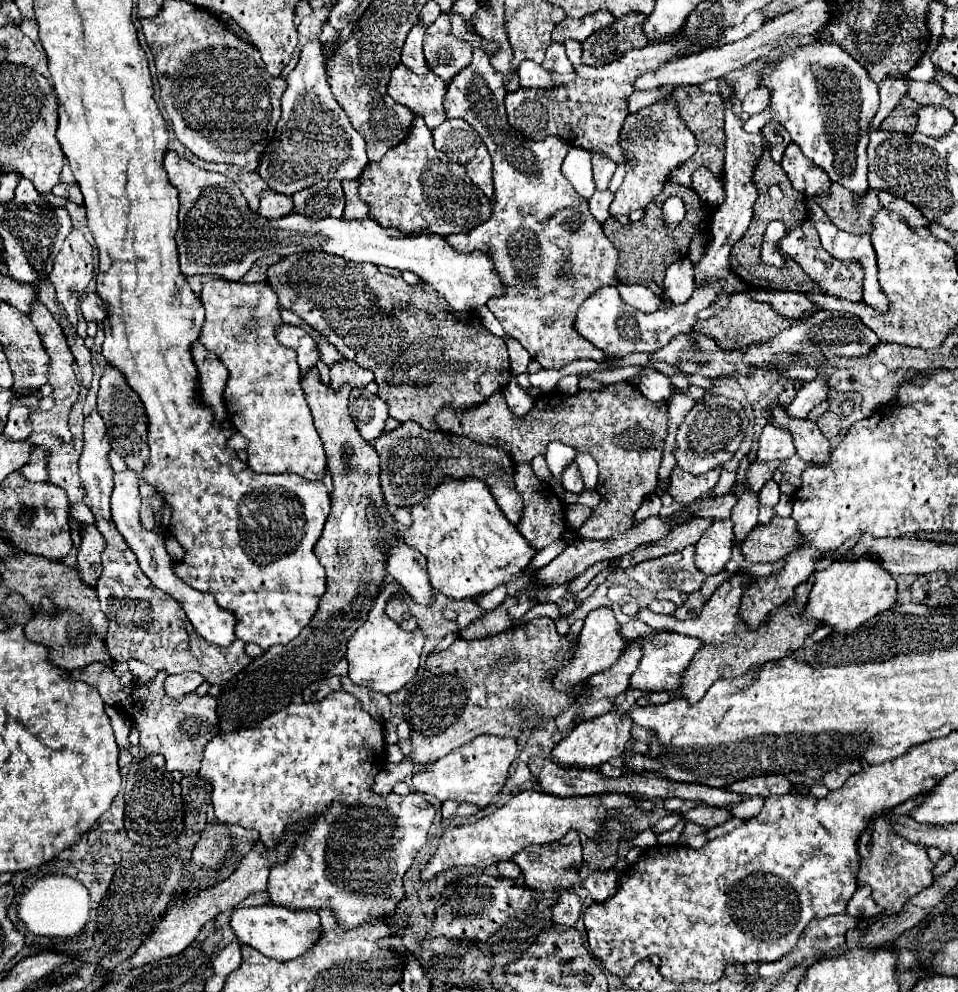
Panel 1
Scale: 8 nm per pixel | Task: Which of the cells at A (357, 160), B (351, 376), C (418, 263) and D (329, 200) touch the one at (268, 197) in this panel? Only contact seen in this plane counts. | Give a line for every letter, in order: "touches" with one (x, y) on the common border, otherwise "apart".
A: touches (279, 192)
B: apart
C: touches (276, 217)
D: touches (293, 203)

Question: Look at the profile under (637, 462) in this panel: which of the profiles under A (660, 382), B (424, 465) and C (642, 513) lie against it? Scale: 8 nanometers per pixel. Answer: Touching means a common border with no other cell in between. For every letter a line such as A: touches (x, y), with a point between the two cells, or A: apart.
A: touches (647, 397)
B: touches (482, 442)
C: touches (639, 507)

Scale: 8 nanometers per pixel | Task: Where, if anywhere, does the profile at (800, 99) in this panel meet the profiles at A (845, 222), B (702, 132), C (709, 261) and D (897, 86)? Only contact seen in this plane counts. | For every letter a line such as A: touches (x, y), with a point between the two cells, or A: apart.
A: touches (844, 188)
B: apart
C: touches (748, 131)
D: touches (877, 105)

